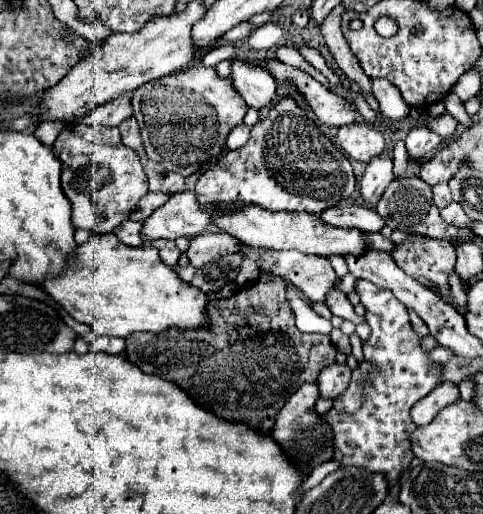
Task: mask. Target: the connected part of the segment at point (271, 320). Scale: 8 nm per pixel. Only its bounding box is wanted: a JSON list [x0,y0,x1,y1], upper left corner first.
[125,275,335,433]

